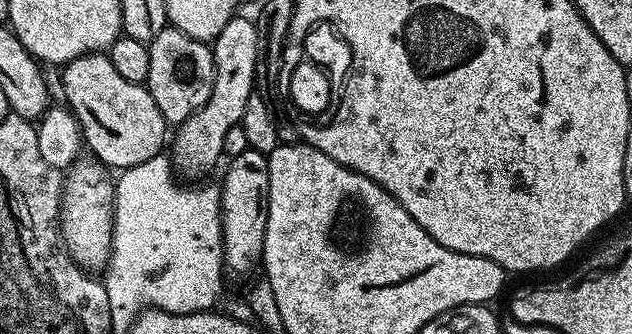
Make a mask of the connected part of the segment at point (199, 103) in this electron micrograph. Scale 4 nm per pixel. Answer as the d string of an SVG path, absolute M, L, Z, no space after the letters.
M172 28L158 32L152 42L148 43L148 48L151 72L147 89L150 96L155 100L166 123L186 122L196 110L203 108L213 95L215 68L212 49L206 43Z

